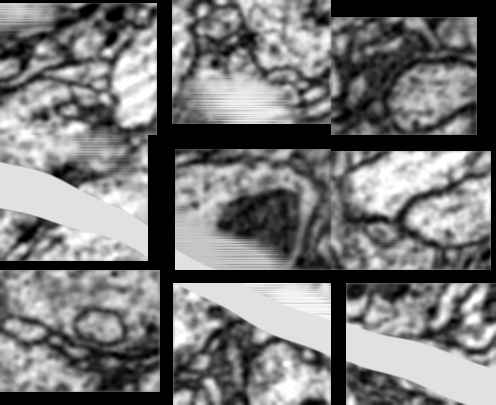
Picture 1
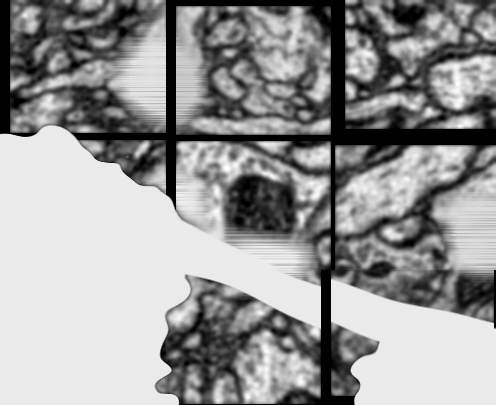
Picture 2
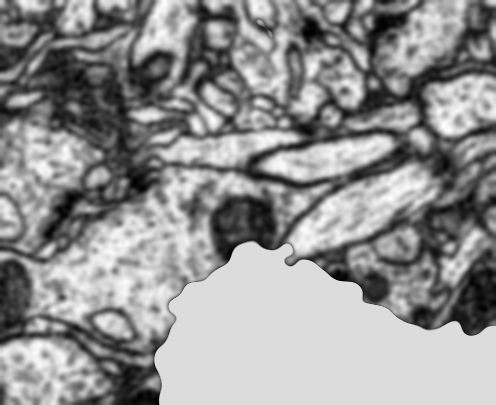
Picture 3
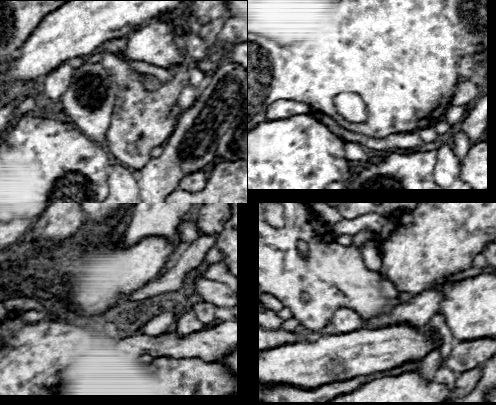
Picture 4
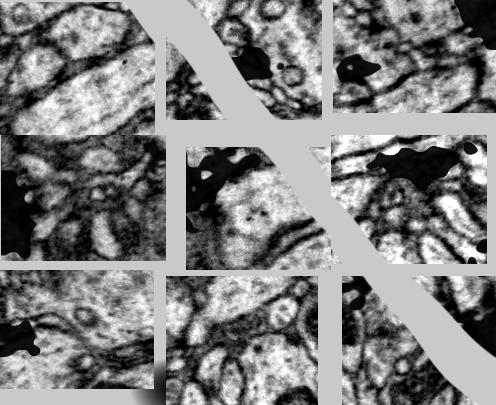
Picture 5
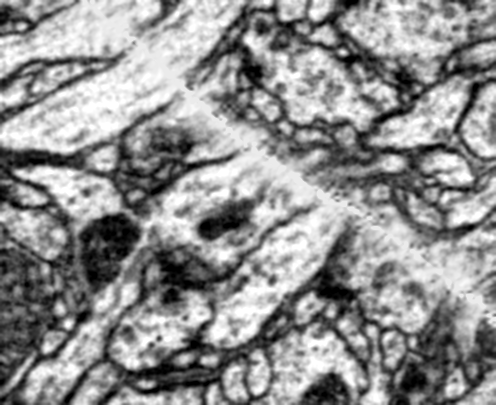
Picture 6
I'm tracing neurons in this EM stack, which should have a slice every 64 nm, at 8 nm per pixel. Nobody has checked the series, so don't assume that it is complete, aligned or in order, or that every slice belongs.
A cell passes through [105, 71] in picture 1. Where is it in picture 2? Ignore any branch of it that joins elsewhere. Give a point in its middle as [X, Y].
[94, 73]

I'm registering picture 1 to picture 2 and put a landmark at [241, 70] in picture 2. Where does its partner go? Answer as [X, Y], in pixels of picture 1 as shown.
[237, 59]

